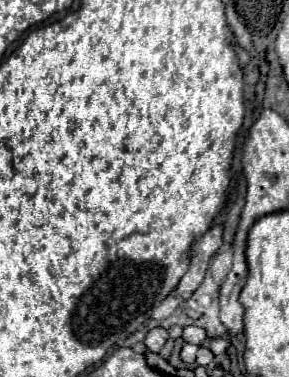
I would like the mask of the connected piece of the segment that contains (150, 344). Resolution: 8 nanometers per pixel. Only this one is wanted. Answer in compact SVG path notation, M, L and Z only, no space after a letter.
M153 328L145 338L145 346L147 346L147 350L159 354L159 350L165 346L167 338L169 338L169 332L165 328Z

